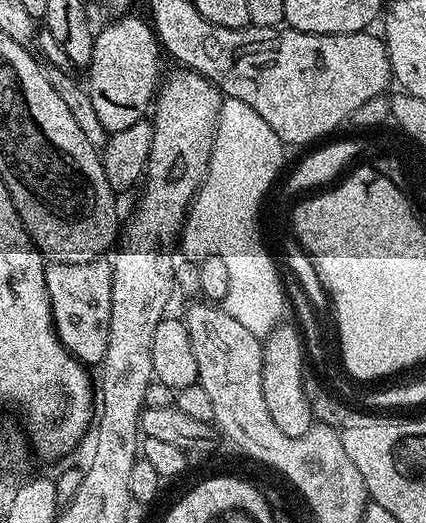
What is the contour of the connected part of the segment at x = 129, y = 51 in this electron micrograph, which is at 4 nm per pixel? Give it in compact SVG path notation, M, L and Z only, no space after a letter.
M116 17L113 23L95 32L92 62L86 68L86 90L94 104L94 113L110 133L130 129L130 125L141 122L149 114L162 79L162 48L156 32L145 20L143 23L140 19L124 18L128 17Z

